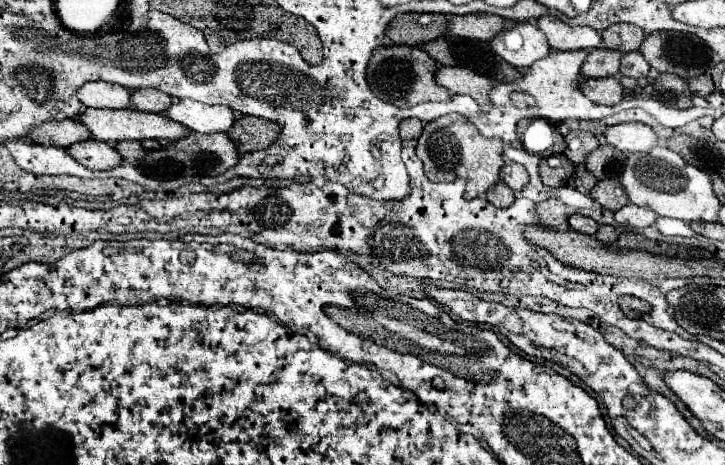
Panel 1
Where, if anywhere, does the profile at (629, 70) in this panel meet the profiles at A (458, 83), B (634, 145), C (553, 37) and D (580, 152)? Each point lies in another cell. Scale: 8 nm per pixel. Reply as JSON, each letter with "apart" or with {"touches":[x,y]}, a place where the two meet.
{"A":"apart","B":"apart","C":"apart","D":"apart"}

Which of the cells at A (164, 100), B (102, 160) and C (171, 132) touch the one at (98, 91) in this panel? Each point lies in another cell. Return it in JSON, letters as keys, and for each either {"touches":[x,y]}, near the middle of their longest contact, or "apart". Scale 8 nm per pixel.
{"A":{"touches":[130,99]},"B":"apart","C":{"touches":[108,108]}}

